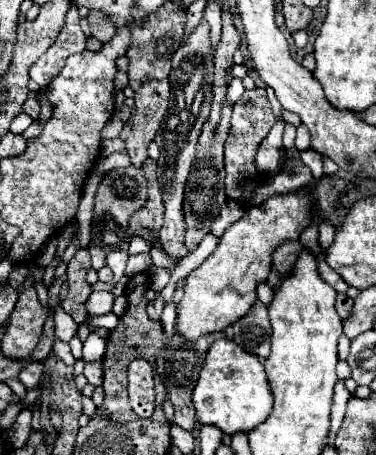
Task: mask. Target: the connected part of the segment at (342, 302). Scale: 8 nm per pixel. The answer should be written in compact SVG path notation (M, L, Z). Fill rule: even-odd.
M338 293L338 297L336 297L336 311L338 311L338 315L340 315L342 319L346 319L346 317L350 315L352 303L354 303L354 301L352 301L346 293Z

